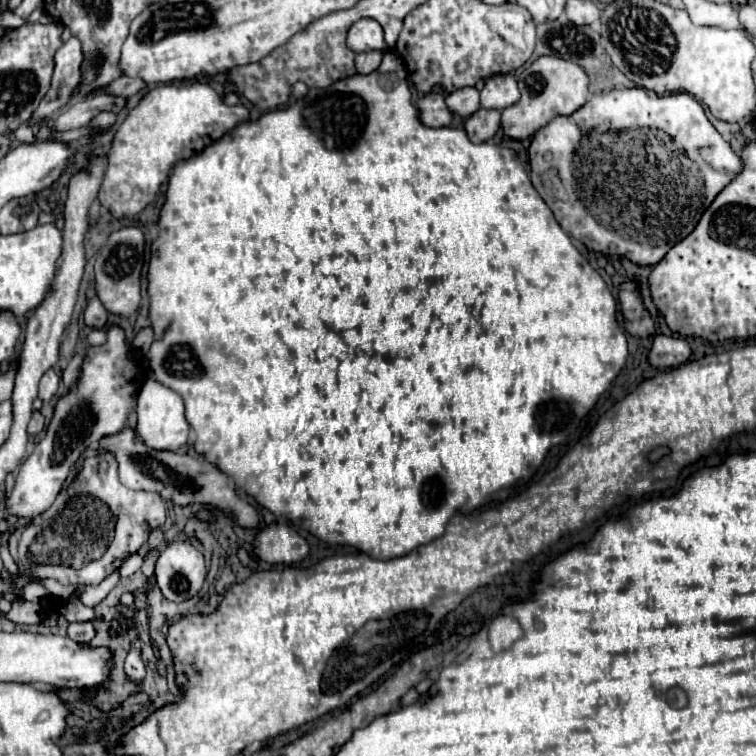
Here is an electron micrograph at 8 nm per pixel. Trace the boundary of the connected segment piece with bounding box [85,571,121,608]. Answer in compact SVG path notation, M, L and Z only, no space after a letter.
M115 571L106 577L98 585L88 585L85 589L85 605L93 608L99 604L115 587L121 576L118 571Z

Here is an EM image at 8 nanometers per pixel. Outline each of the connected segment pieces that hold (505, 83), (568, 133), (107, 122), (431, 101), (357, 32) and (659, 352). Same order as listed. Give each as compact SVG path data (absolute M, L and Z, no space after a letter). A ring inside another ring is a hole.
M493 75L485 81L481 91L481 107L485 109L505 109L519 101L519 89L515 75Z
M639 87L595 95L573 115L555 117L535 133L529 147L529 163L535 189L555 213L557 223L571 231L573 239L603 255L625 255L637 265L659 263L675 243L695 229L705 209L743 169L741 157L733 153L731 145L709 123L701 103L689 93L659 97ZM553 167L559 171L567 201L559 201L553 195L553 179L549 179Z
M99 113L93 121L91 121L91 127L101 127L103 131L109 129L113 123L115 123L117 115L115 113Z
M427 93L417 103L419 119L427 127L447 127L451 123L451 111L445 105L445 97L441 93Z
M359 19L351 25L347 33L347 47L355 53L379 49L385 53L387 45L383 39L383 29L375 19Z
M657 335L649 351L649 363L653 367L677 367L691 355L691 347L685 339Z

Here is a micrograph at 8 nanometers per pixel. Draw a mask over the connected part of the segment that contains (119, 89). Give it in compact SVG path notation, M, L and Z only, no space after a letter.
M119 77L117 81L113 81L111 85L107 85L105 93L115 93L115 95L125 95L125 97L133 97L137 95L141 89L145 89L147 83L143 79L133 79L133 77Z

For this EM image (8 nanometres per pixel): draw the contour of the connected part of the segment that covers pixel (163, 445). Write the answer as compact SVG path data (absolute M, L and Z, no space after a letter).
M147 379L137 395L137 435L147 447L153 447L155 451L177 451L187 443L189 435L189 423L185 421L185 407L181 395L177 395L173 389Z

